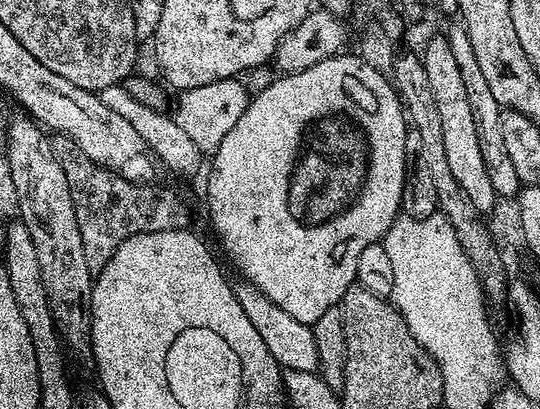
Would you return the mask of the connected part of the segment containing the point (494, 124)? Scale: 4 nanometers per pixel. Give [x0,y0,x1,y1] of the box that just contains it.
[446,23,522,198]

